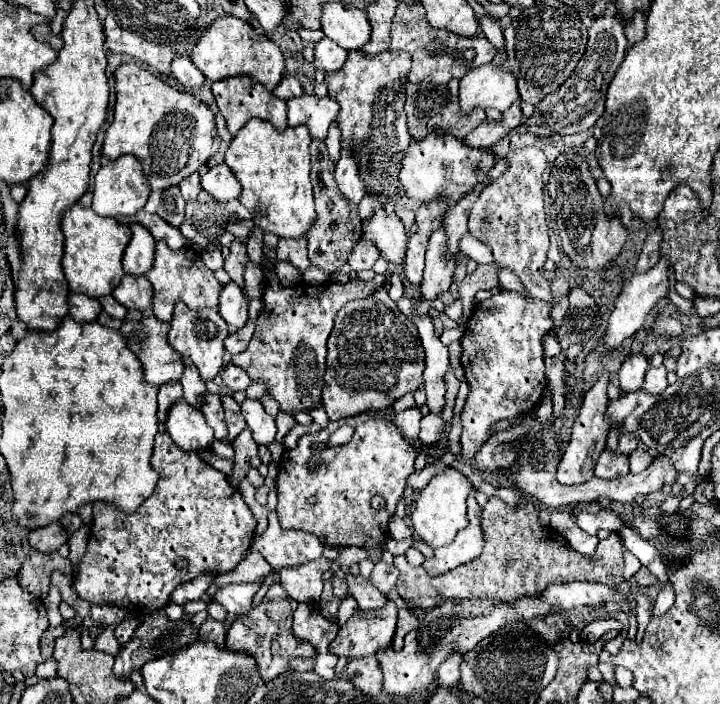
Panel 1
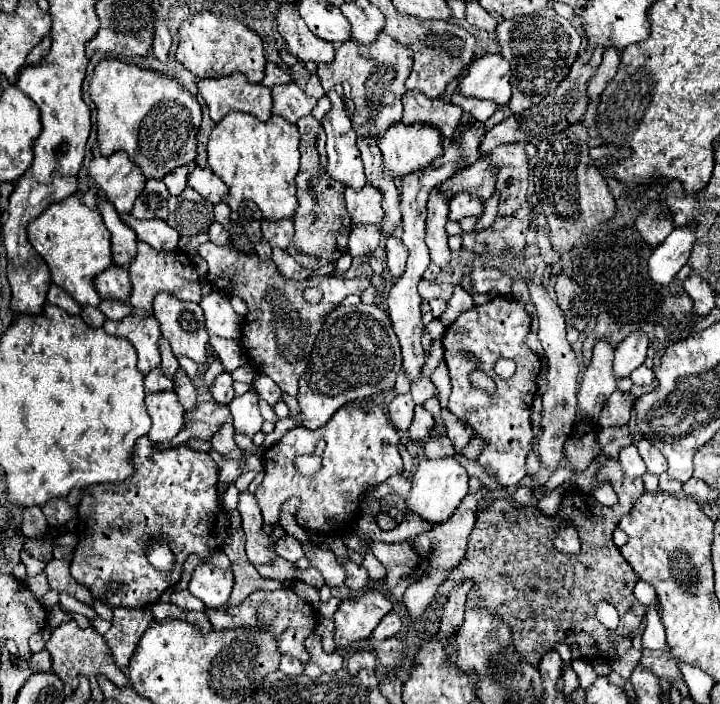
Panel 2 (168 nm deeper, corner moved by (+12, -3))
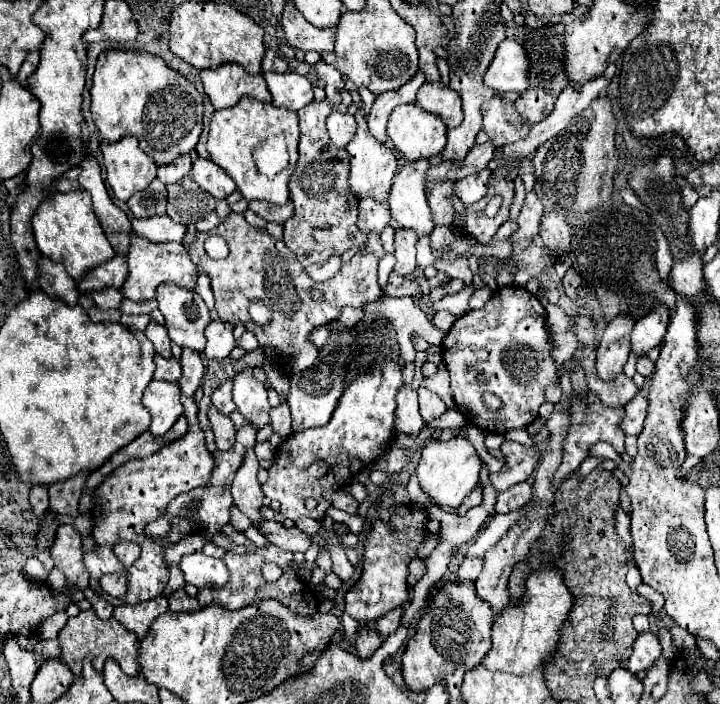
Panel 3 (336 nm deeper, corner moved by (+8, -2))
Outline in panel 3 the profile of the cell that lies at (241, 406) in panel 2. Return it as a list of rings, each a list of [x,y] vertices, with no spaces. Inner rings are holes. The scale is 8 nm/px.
[[[244,369],[234,377],[234,403],[250,425],[262,429],[270,425],[270,405],[264,383],[258,383],[252,369]]]

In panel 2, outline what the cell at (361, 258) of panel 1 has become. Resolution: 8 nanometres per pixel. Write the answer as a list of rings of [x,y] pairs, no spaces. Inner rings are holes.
[[[354,226],[350,232],[348,254],[350,256],[372,254],[378,248],[378,242],[380,242],[378,226]]]

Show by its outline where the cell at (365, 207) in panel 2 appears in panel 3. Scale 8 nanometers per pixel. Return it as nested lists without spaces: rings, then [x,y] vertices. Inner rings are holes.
[[[356,111],[354,117],[356,117],[356,123],[358,123],[358,131],[356,131],[356,137],[352,139],[352,145],[346,147],[346,151],[350,153],[350,191],[360,199],[370,197],[374,201],[386,203],[388,201],[388,193],[392,189],[392,179],[396,175],[396,169],[398,169],[398,159],[396,159],[392,147],[380,145],[368,133],[364,111]]]

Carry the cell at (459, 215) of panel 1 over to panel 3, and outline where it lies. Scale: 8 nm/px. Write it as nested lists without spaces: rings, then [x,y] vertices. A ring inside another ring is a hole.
[[[482,169],[476,175],[468,175],[460,181],[456,181],[456,195],[460,197],[460,201],[464,205],[478,203],[486,195],[486,191],[488,191],[488,173],[492,173],[492,171]]]

